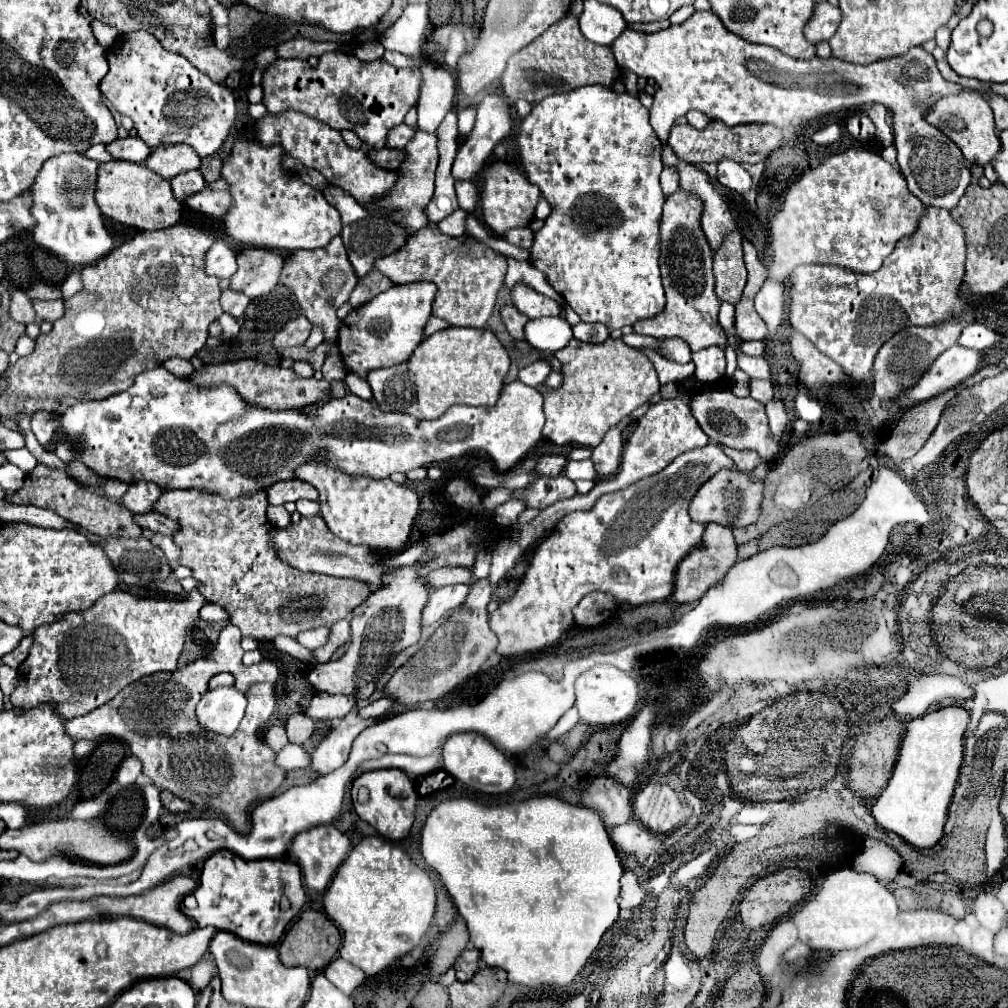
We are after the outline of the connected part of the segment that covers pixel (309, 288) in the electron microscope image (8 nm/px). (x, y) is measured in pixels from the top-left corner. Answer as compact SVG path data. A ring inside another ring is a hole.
M334 237L332 245L328 245L328 249L316 249L316 253L292 253L286 263L284 263L284 269L282 269L282 277L280 281L296 295L298 299L298 305L302 307L304 315L308 317L310 323L314 325L320 325L324 329L324 343L330 345L330 351L326 355L326 361L322 365L322 377L326 381L334 381L334 379L344 379L346 377L346 365L342 361L342 355L340 355L340 349L338 349L338 329L340 329L340 319L336 317L336 309L340 305L344 305L352 293L352 289L356 287L358 283L358 277L346 257L346 249L344 249L344 243L342 243L342 237ZM332 267L338 267L338 269L344 269L346 273L346 285L344 285L344 291L340 291L336 297L328 297L322 289L322 277L328 269Z

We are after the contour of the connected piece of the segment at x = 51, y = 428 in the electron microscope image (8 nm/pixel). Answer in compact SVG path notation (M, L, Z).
M36 411L30 417L32 433L40 441L40 445L48 445L54 431L58 429L58 425L60 425L60 413L54 415L54 413L46 413L46 411Z

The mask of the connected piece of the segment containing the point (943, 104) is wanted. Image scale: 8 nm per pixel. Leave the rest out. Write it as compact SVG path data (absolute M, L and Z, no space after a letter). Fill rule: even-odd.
M962 91L958 95L950 95L950 97L936 101L936 105L928 113L928 121L932 125L936 125L944 135L948 135L960 147L960 151L972 165L984 167L984 165L992 163L992 159L1002 149L1000 139L996 135L992 109L984 101L984 97L980 97L980 93L976 93L976 91Z

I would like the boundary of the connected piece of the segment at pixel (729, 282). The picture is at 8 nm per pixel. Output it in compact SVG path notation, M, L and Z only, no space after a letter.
M734 233L724 239L720 253L714 255L714 279L716 295L720 301L736 305L746 285L746 265L742 257L742 237Z

